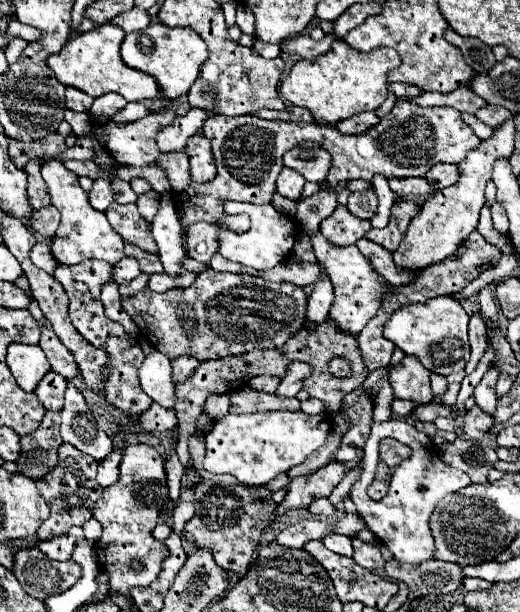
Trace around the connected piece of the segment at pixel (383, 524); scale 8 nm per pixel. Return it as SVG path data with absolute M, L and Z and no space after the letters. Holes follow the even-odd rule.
M388 420L388 422L372 422L372 430L370 436L366 440L364 446L364 454L358 462L358 466L362 468L360 478L352 484L350 490L350 498L354 500L358 514L364 518L366 526L376 534L376 538L386 544L390 548L390 552L394 554L396 560L400 562L410 562L410 564L420 564L426 562L434 556L434 536L430 532L428 526L428 518L434 510L434 506L452 492L458 492L460 488L472 484L472 480L468 478L468 474L464 474L462 470L454 470L452 466L444 464L432 444L432 440L418 432L408 420ZM384 436L390 436L398 442L404 442L406 446L412 448L412 456L408 460L404 460L394 476L392 476L392 486L388 490L388 494L374 502L368 498L366 488L372 482L372 476L376 474L376 466L378 466L378 444Z

